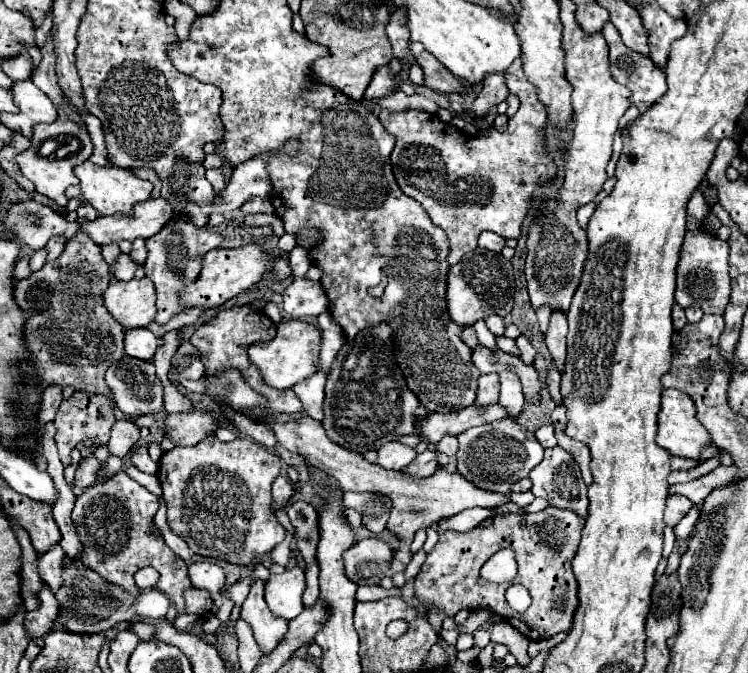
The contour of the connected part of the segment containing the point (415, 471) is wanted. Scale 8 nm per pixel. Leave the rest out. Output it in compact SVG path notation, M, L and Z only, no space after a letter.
M424 451L418 455L418 459L414 459L414 463L410 463L410 467L406 467L408 475L432 475L436 469L440 467L438 463L438 451Z

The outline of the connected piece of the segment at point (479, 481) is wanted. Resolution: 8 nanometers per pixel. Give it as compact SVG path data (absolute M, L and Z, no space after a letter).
M510 417L466 429L458 435L458 441L458 473L484 491L504 495L512 491L512 485L518 479L528 477L530 469L538 465L544 457L544 447L536 441L532 431L524 429L520 423L516 423L516 419Z

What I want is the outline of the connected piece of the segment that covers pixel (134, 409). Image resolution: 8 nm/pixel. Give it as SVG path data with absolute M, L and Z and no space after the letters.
M124 355L106 371L106 383L124 415L158 413L164 405L164 387L154 373L152 361Z

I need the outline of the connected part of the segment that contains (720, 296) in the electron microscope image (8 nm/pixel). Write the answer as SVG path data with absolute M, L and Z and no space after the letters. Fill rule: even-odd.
M688 217L688 227L684 235L684 245L680 251L680 261L676 267L676 303L680 307L700 307L704 313L724 315L726 305L732 293L730 263L728 263L728 243L720 241L714 233L704 227L704 221ZM692 223L698 223L698 229L690 229Z

